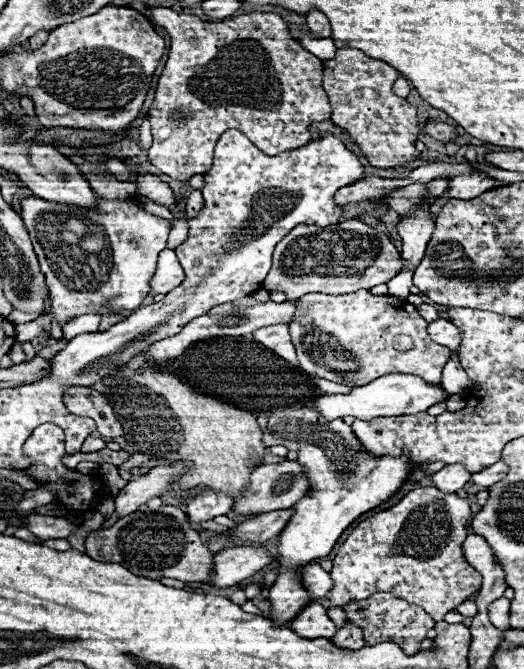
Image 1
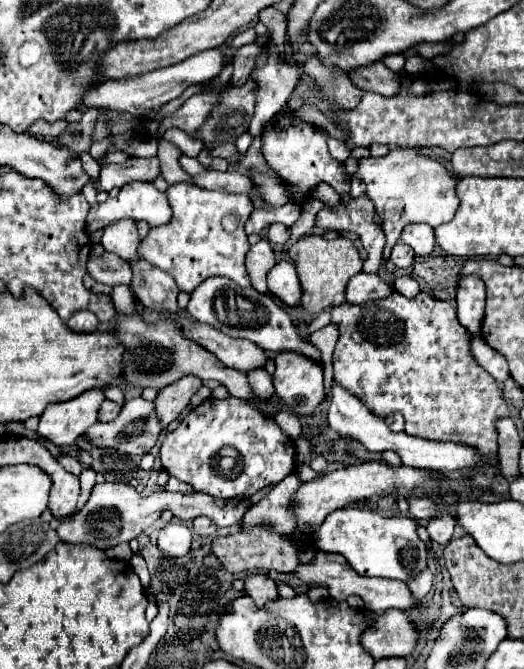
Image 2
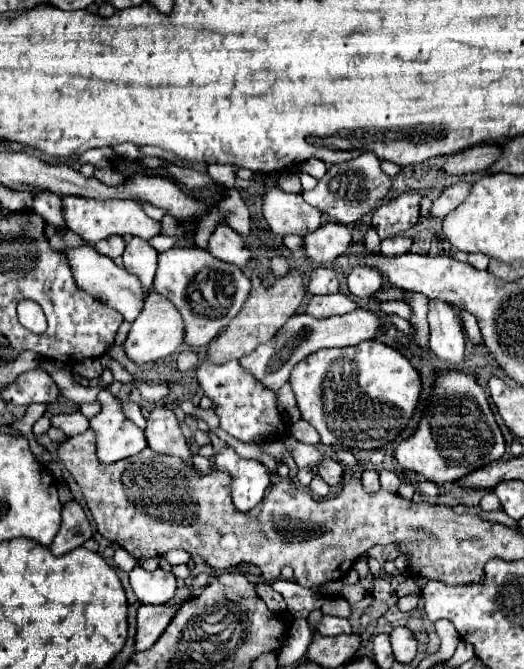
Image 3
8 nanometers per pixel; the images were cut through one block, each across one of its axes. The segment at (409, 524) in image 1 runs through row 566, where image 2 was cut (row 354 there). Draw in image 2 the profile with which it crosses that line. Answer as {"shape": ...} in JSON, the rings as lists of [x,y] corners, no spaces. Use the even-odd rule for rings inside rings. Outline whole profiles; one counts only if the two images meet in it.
{"shape":[[[394,292],[382,300],[368,300],[362,304],[340,304],[330,312],[332,324],[340,328],[340,336],[334,348],[334,380],[354,392],[372,414],[386,418],[388,414],[400,412],[406,418],[404,432],[436,442],[456,442],[476,448],[486,459],[479,469],[474,469],[469,479],[473,486],[482,490],[493,481],[499,466],[496,460],[496,420],[508,416],[508,404],[502,398],[502,390],[496,380],[480,368],[470,352],[470,334],[456,318],[456,310],[442,300],[420,292],[416,298],[406,298]]]}

